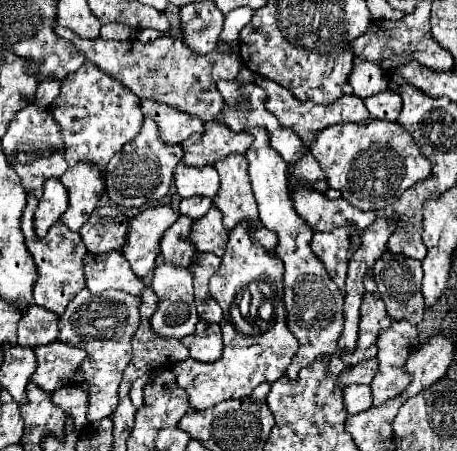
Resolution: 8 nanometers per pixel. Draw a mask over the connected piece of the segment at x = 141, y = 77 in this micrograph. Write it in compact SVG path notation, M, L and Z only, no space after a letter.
M53 22L53 30L57 36L73 42L73 46L85 54L89 62L99 66L105 74L119 80L127 90L131 90L139 98L153 98L159 104L167 104L173 108L179 108L203 122L217 120L221 112L223 98L217 92L215 80L233 80L241 68L241 58L237 54L219 52L215 48L213 52L201 56L193 50L189 50L181 40L163 36L155 42L143 44L137 40L103 40L99 38L81 38L73 34L69 28L59 26L59 22Z

